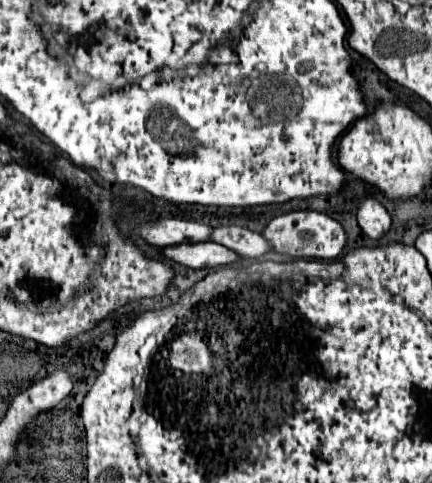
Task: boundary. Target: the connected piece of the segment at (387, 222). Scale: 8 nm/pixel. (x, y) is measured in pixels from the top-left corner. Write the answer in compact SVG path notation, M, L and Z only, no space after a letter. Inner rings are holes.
M364 198L358 206L358 224L368 238L380 240L390 230L392 218L380 202L374 198Z

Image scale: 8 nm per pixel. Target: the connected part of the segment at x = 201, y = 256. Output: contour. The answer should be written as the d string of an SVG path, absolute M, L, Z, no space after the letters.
M216 242L170 246L170 248L164 248L162 254L190 268L216 268L216 266L226 266L226 264L234 264L240 260L236 252Z

